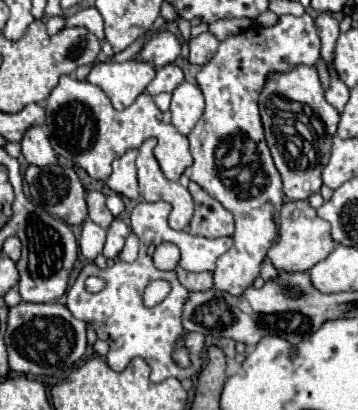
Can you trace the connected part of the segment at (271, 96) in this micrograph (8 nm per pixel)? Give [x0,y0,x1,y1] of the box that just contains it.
[259,66,339,200]

